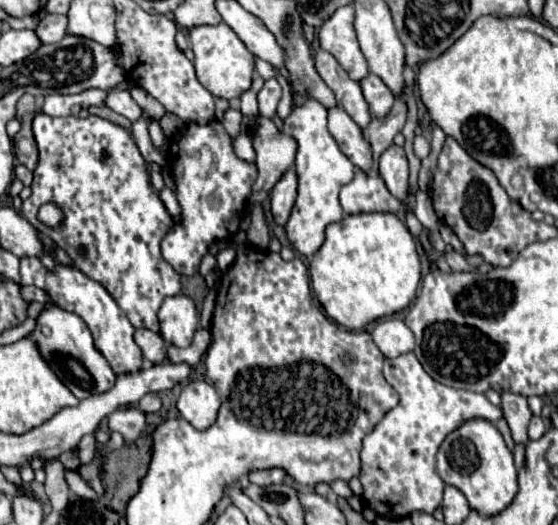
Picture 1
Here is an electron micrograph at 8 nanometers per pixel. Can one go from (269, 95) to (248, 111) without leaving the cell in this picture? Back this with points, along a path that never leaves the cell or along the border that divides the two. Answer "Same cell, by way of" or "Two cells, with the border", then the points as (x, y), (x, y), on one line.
Two cells, with the border (260, 116), (257, 95), (259, 94), (259, 91), (263, 88), (265, 80)

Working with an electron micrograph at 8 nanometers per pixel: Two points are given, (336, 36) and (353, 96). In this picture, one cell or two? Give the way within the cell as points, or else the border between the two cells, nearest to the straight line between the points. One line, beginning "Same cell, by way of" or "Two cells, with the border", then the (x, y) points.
Two cells, with the border (320, 48), (331, 53), (339, 62), (339, 65), (347, 71), (351, 79), (360, 82)

